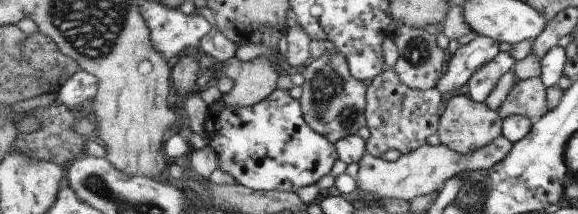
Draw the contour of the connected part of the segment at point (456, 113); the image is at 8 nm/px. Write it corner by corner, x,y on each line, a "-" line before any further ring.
466,91
456,93
450,98
446,107
441,114
439,129
437,136
440,142
448,145
450,149
462,153
462,155
470,155
476,149
482,149
486,145
490,145
491,141
497,140
502,136
503,119
497,110
492,110
486,106
485,102
474,101

